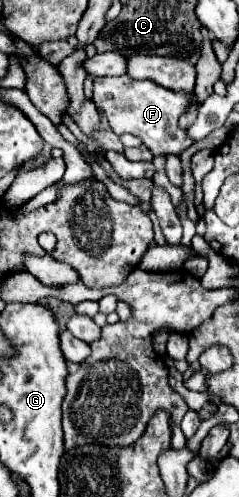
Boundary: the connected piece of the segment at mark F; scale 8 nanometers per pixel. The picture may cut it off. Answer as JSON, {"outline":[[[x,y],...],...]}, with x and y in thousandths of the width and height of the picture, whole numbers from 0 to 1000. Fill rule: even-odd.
{"outline":[[[536,151],[502,155],[402,155],[385,183],[393,211],[444,231],[460,256],[485,272],[552,268],[594,280],[594,288],[644,308],[728,308],[753,312],[762,300],[795,296],[812,284],[745,256],[745,231],[770,223],[787,195],[770,187],[728,187],[711,179],[661,175],[628,163],[569,163]]]}

